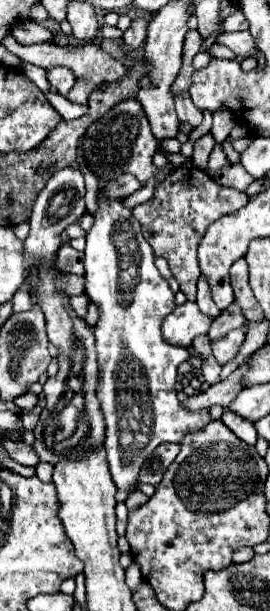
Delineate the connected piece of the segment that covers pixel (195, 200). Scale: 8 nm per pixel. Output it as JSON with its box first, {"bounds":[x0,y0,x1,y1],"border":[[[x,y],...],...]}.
{"bounds":[134,166,250,302],"border":[[[180,166],[180,178],[166,178],[156,186],[154,198],[146,204],[134,208],[134,216],[142,226],[144,238],[154,248],[156,256],[168,260],[172,276],[178,280],[184,296],[194,302],[196,300],[196,284],[200,278],[196,248],[200,244],[200,236],[204,236],[206,228],[224,214],[232,214],[246,206],[250,198],[234,188],[226,188],[216,184],[204,170],[192,166]]]}

